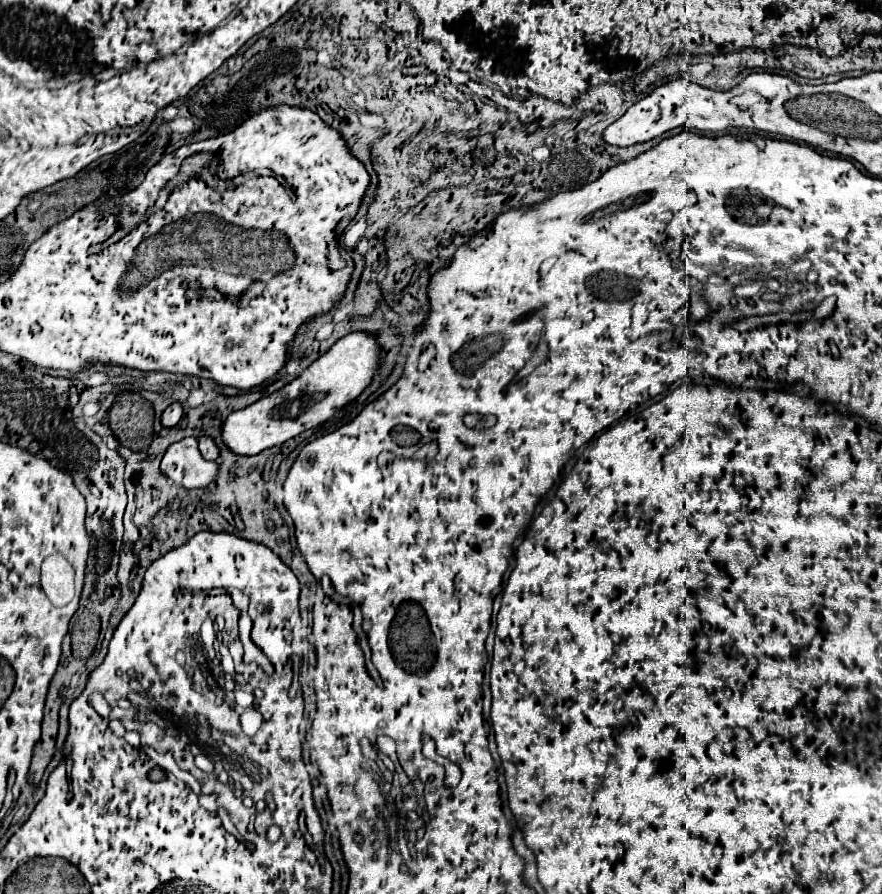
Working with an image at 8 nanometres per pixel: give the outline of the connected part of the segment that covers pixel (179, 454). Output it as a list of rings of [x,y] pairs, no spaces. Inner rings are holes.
[[[194,437],[171,443],[161,461],[161,471],[173,483],[187,489],[209,485],[215,479],[217,469],[219,465],[215,461],[207,461],[201,456],[198,440]]]

